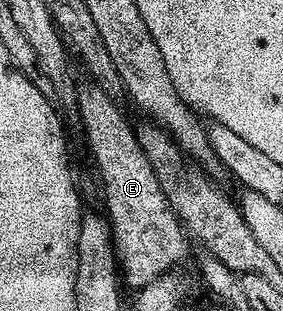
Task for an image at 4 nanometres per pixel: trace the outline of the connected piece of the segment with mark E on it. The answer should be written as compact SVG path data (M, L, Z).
M93 82L79 83L76 95L77 119L82 120L90 156L102 179L102 192L106 195L104 212L110 221L121 275L134 290L153 285L166 272L165 268L185 258L187 233L170 208L152 170L152 162L148 162L140 142L134 137L134 128L126 121L122 108Z

